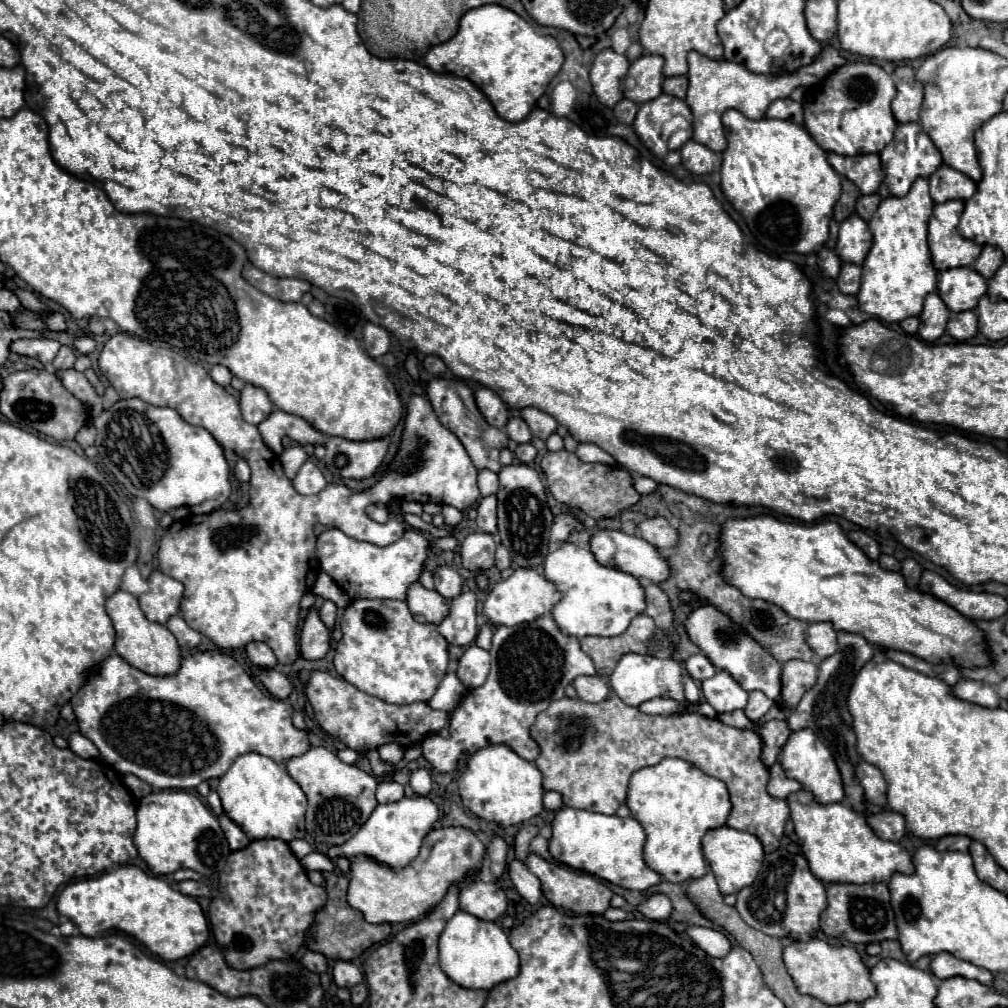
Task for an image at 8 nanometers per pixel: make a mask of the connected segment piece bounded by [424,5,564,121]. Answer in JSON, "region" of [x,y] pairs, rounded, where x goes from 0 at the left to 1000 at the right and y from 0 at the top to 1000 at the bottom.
{"region":[[[478,5],[462,11],[456,19],[454,33],[446,41],[429,47],[421,61],[433,72],[466,78],[482,92],[498,118],[518,120],[556,70],[560,55],[548,35],[532,33],[510,11],[496,5]]]}

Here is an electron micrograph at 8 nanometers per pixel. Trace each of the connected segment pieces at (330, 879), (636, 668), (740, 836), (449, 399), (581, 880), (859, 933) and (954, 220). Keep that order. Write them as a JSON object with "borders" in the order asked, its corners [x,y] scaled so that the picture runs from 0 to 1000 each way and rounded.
{"borders":[[[[323,866],[323,884],[325,884],[325,894],[323,894],[321,902],[313,906],[312,918],[310,918],[308,928],[304,932],[306,941],[315,943],[315,945],[323,947],[325,951],[349,953],[351,949],[359,947],[365,939],[381,934],[387,928],[387,924],[389,924],[387,916],[369,918],[369,916],[365,916],[365,914],[359,912],[359,906],[355,906],[353,902],[349,902],[343,896],[345,870],[341,866]]],[[[621,648],[609,668],[605,670],[605,682],[609,688],[627,701],[633,701],[639,695],[645,695],[649,691],[665,691],[673,697],[681,697],[679,693],[679,680],[677,680],[677,658],[663,652],[663,654],[653,654],[645,650],[633,650],[633,648]]],[[[712,820],[704,822],[696,832],[698,850],[704,856],[704,862],[712,874],[712,880],[716,886],[732,886],[734,882],[748,876],[748,870],[752,870],[752,864],[758,854],[758,842],[752,830],[740,824],[732,824],[726,820]]],[[[433,374],[433,376],[427,376],[425,382],[423,382],[423,392],[429,400],[429,406],[433,410],[433,414],[438,418],[438,422],[442,422],[456,438],[458,441],[462,443],[468,459],[474,463],[474,465],[486,465],[490,469],[496,467],[496,457],[494,457],[494,451],[496,451],[496,445],[500,445],[504,441],[504,430],[500,426],[494,426],[494,424],[488,424],[480,418],[478,410],[474,408],[472,404],[472,396],[470,396],[470,388],[468,384],[464,384],[462,380],[458,378],[452,378],[452,376],[438,376],[438,374]]],[[[532,846],[524,848],[522,860],[536,872],[538,886],[540,886],[540,890],[550,900],[558,900],[558,902],[567,904],[567,906],[593,906],[593,908],[599,906],[605,900],[607,884],[603,882],[603,878],[597,872],[593,872],[589,868],[583,868],[583,866],[577,866],[577,864],[571,864],[571,862],[563,862],[563,860],[556,860],[556,858],[544,856],[542,852],[538,852]]],[[[827,876],[821,878],[821,900],[813,910],[813,922],[823,930],[837,930],[845,936],[865,936],[875,932],[889,932],[889,914],[879,876]]],[[[938,199],[927,203],[927,211],[921,221],[921,241],[925,249],[925,259],[931,269],[938,269],[944,265],[962,265],[974,245],[952,235],[950,219],[954,213],[954,199]]]]}

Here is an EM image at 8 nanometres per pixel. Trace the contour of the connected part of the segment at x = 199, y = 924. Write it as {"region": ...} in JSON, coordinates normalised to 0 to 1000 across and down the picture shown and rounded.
{"region":[[[117,858],[95,870],[85,870],[63,880],[58,890],[58,906],[77,918],[81,928],[95,930],[99,926],[119,922],[163,953],[175,953],[194,945],[208,932],[208,922],[200,900],[192,890],[173,884],[163,872],[145,868],[139,860]]]}

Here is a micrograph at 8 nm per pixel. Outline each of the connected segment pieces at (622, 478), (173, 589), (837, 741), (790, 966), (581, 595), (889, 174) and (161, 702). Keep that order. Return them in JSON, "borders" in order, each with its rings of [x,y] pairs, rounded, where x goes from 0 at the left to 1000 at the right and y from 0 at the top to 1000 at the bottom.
{"borders":[[[[556,445],[552,449],[542,449],[536,459],[546,489],[552,497],[571,503],[589,515],[607,515],[613,513],[619,505],[633,499],[635,489],[629,485],[629,473],[617,461],[599,461],[599,459],[577,459],[569,449]]],[[[153,566],[147,578],[149,578],[149,586],[137,592],[139,604],[143,606],[147,616],[155,616],[163,620],[171,610],[179,606],[183,580],[159,566]]],[[[831,626],[831,646],[813,658],[810,682],[806,682],[804,686],[798,688],[798,691],[794,693],[794,697],[782,711],[782,721],[786,725],[804,721],[808,725],[808,729],[825,745],[827,753],[831,757],[831,763],[835,767],[839,793],[849,805],[857,805],[859,801],[857,801],[857,793],[855,793],[855,781],[849,771],[849,759],[853,757],[853,749],[849,743],[849,729],[845,725],[845,711],[841,705],[841,686],[847,678],[847,672],[853,668],[855,660],[859,660],[865,654],[865,650],[867,650],[867,642],[855,630]]],[[[810,930],[800,936],[790,934],[778,941],[778,957],[796,987],[810,989],[819,997],[835,997],[835,993],[855,995],[869,985],[863,963],[847,939],[825,939]]],[[[562,537],[548,545],[540,557],[540,570],[550,576],[558,588],[558,596],[548,604],[548,612],[562,630],[611,632],[641,604],[641,586],[635,576],[615,564],[595,561],[583,543]]],[[[913,122],[891,124],[885,142],[877,146],[873,156],[877,160],[877,182],[879,182],[881,189],[889,195],[897,195],[911,176],[923,176],[923,172],[927,172],[927,168],[931,168],[931,164],[935,164],[933,150],[923,140],[921,132],[915,128]]],[[[218,646],[190,648],[181,654],[179,666],[169,672],[141,668],[111,648],[69,697],[79,717],[79,727],[99,743],[105,757],[121,769],[135,769],[155,783],[192,783],[200,775],[220,771],[234,751],[248,745],[264,749],[274,757],[284,757],[288,751],[308,743],[306,727],[294,723],[288,715],[290,701],[260,688],[236,656]]]]}

